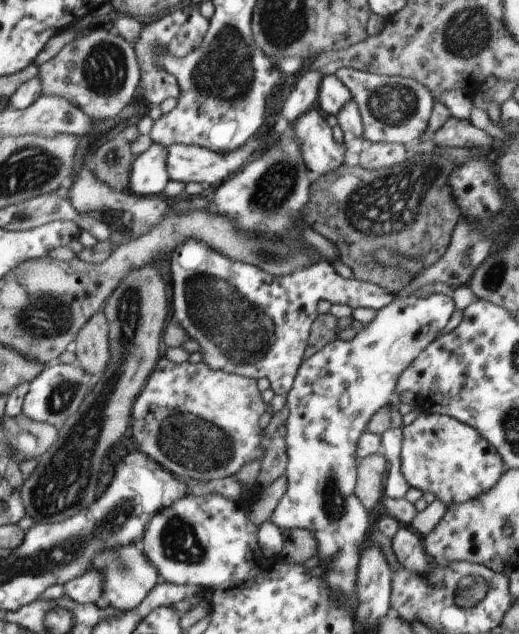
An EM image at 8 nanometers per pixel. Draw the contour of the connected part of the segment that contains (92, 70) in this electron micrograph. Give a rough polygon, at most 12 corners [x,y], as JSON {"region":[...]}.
{"region":[[109,27],[38,69],[41,96],[92,119],[132,103],[134,45]]}

